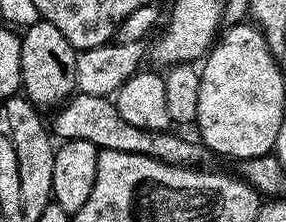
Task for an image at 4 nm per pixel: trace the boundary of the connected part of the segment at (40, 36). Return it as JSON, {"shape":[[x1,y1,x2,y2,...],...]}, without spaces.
{"shape":[[42,20,22,31,19,39,21,44,21,83,22,93,37,108,53,106,59,108,76,93,75,81,77,80,77,64,75,63,77,52,61,36,61,28]]}

